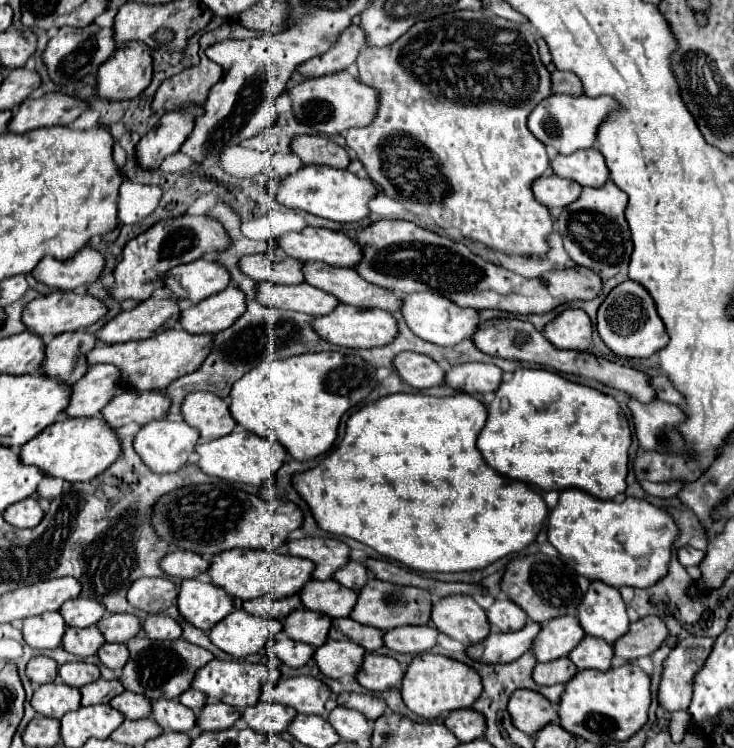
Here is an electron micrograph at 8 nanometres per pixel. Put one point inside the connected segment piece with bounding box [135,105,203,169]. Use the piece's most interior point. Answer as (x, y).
(166, 138)

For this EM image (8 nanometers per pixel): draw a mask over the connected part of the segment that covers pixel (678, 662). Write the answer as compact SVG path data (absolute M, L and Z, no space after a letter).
M691 635L669 653L657 691L657 701L665 711L673 713L689 707L693 677L703 667L703 661L709 657L713 643L713 637Z

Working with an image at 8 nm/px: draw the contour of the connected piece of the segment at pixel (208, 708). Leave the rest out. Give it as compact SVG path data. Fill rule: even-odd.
M207 703L201 713L197 715L197 725L203 731L223 731L233 727L233 723L239 719L239 711L231 705L221 703Z

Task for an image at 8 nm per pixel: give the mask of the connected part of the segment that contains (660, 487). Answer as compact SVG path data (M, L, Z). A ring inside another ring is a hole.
M671 481L671 483L643 483L643 485L647 485L647 487L643 487L645 493L649 493L653 497L661 497L661 499L673 497L683 487L681 481Z

